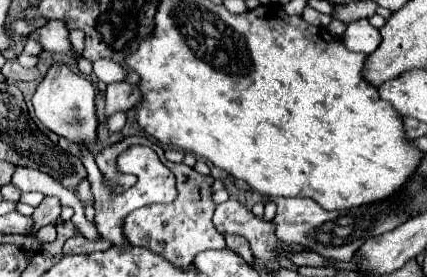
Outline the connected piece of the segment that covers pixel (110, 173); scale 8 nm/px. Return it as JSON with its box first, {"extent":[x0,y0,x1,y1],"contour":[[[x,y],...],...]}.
{"extent":[95,137,167,188],"contour":[[[125,137],[121,143],[107,147],[107,149],[105,149],[103,153],[99,153],[97,159],[95,159],[95,163],[99,165],[99,169],[105,177],[108,186],[112,188],[130,188],[136,183],[137,178],[134,175],[120,173],[116,164],[117,157],[119,157],[123,151],[127,151],[131,145],[147,145],[147,147],[151,147],[151,149],[159,155],[161,161],[167,161],[165,155],[163,155],[163,149],[161,149],[157,143],[153,143],[151,139],[147,139],[147,137]]]}

